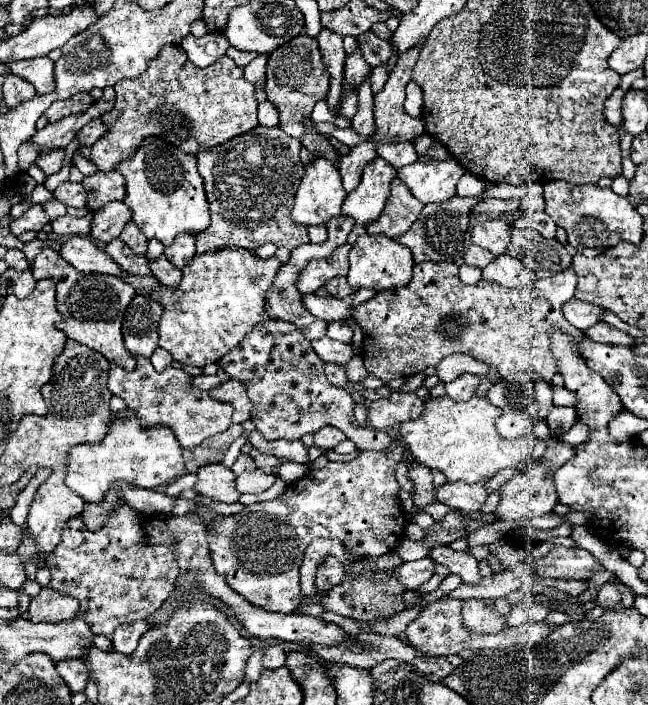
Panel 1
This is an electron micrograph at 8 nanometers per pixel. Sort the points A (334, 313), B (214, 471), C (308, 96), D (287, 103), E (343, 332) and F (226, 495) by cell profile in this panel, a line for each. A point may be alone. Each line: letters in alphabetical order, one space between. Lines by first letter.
A
B F
C D
E

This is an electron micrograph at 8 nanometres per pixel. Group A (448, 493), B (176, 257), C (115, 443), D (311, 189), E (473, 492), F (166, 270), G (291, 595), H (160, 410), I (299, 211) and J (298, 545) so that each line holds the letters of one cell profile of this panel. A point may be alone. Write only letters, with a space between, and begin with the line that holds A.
A E
B
C
D I
F
G J
H

